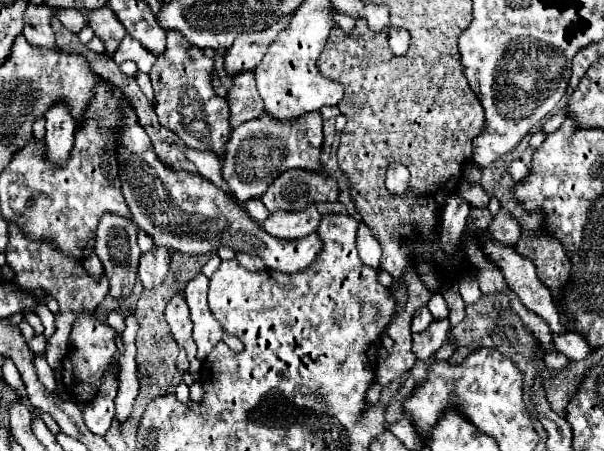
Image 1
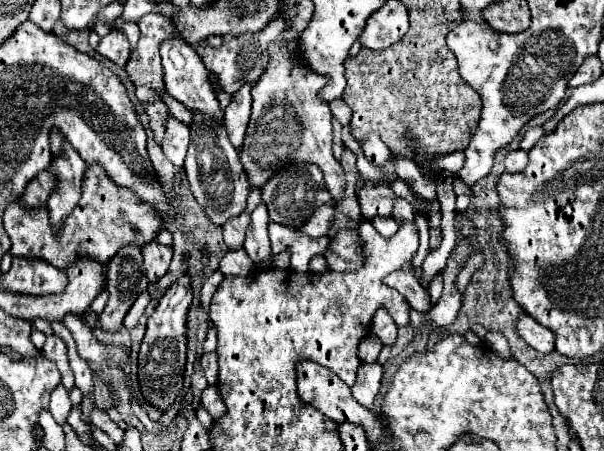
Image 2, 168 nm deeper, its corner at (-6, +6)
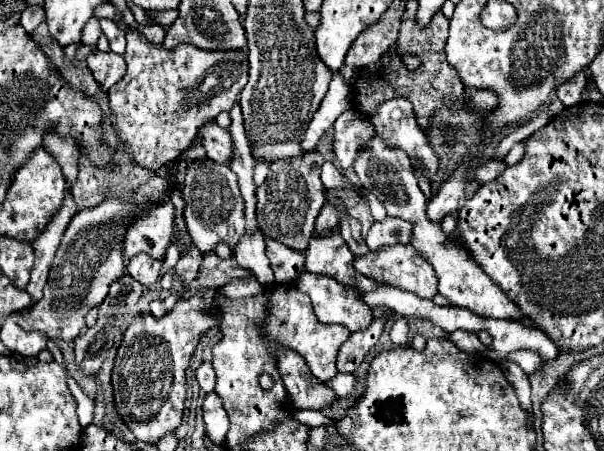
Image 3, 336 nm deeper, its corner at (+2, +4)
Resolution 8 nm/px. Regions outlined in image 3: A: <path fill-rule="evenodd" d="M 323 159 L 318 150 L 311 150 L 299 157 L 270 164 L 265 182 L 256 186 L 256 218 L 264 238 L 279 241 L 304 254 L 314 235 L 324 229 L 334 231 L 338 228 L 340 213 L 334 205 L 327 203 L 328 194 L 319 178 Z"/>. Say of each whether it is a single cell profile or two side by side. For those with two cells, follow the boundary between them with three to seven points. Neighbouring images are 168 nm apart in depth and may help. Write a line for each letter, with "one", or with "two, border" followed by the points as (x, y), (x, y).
A: two, border (326, 202), (317, 213), (313, 229), (315, 234)

